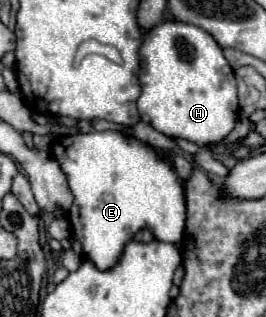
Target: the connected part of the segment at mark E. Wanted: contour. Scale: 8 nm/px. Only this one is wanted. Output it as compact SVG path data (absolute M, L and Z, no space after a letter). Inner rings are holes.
M102 131L102 133L82 133L74 137L64 137L52 143L52 157L58 161L62 173L68 177L70 191L74 193L74 205L68 213L68 223L74 233L74 239L82 243L82 253L90 259L96 269L108 271L112 269L126 247L126 243L140 231L150 229L156 241L178 243L184 237L184 221L186 221L186 201L182 179L172 171L170 161L156 155L154 149L144 145L142 141L120 135L118 131Z

